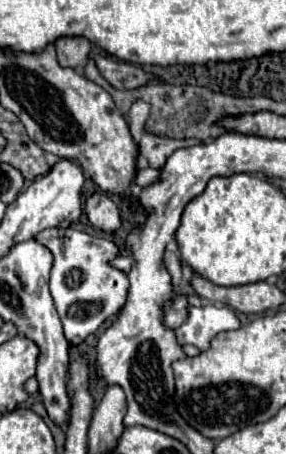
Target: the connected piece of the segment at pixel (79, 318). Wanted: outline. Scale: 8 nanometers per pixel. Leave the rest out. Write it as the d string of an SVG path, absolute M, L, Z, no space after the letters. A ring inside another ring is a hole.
M61 227L45 229L41 231L41 235L35 235L35 239L49 247L55 257L49 281L51 295L65 329L65 339L71 345L79 345L89 335L93 335L109 317L117 315L125 305L129 277L125 271L119 271L109 265L109 261L119 257L119 247L111 239L91 237L83 231Z

